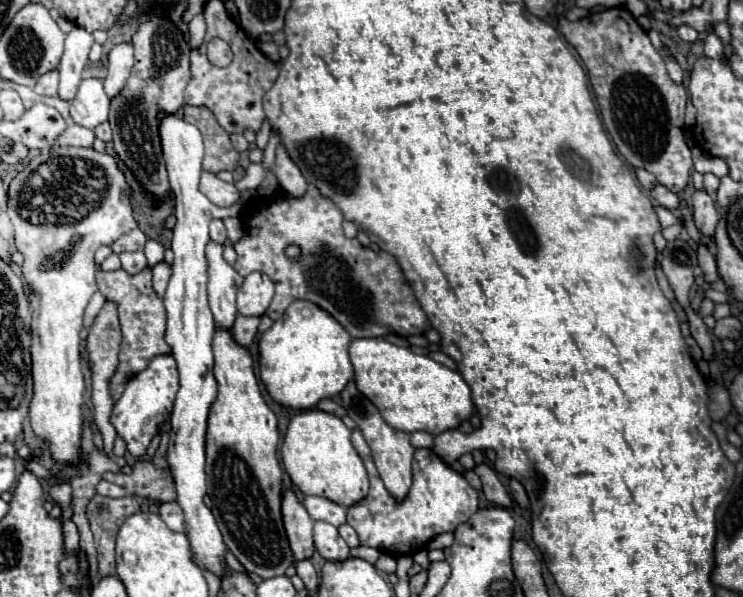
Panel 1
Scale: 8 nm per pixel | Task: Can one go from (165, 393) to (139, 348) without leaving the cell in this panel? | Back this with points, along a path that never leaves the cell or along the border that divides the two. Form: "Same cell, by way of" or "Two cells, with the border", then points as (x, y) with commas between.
Two cells, with the border (134, 376), (137, 375), (137, 373), (140, 373), (141, 371), (147, 369), (149, 363), (155, 357), (157, 357), (157, 355), (172, 355)

